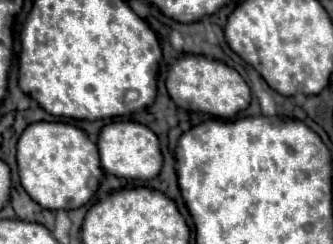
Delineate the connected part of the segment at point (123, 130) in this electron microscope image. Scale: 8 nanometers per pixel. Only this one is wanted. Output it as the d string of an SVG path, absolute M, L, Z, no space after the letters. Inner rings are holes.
M120 120L120 122L106 124L98 136L98 150L100 150L102 168L108 174L114 174L118 178L150 180L162 168L162 152L160 152L158 136L148 126L132 122L132 120Z

